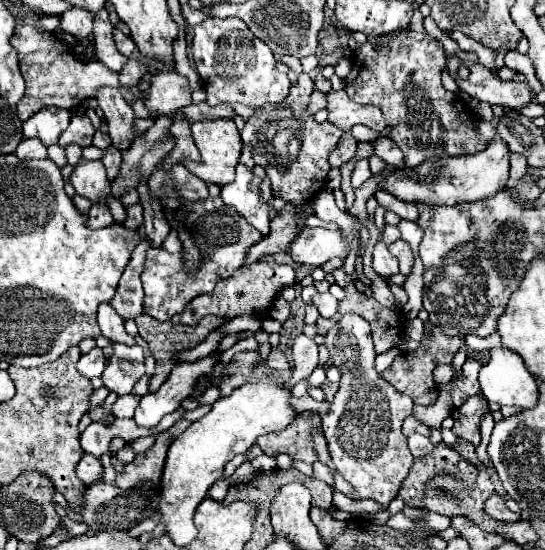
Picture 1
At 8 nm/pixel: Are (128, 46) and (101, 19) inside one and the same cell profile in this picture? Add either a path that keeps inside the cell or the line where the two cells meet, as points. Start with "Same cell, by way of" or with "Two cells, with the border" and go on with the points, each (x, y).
Two cells, with the border (115, 28), (115, 30), (113, 31), (113, 39), (116, 48), (124, 56), (128, 57)

